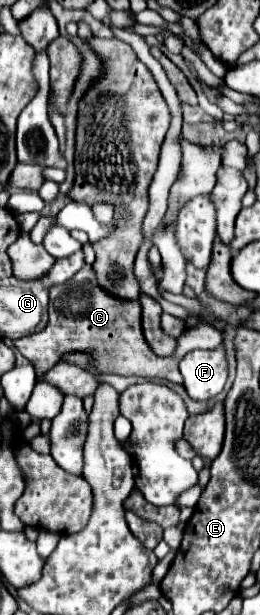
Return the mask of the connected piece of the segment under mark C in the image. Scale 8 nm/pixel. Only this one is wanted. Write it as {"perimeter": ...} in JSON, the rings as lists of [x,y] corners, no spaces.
{"perimeter":[[[84,266],[80,272],[74,274],[74,280],[70,280],[70,288],[66,286],[52,286],[50,288],[50,320],[48,326],[40,332],[40,334],[32,334],[32,346],[20,346],[22,352],[26,354],[26,358],[34,364],[36,374],[44,374],[48,372],[66,352],[94,352],[94,356],[98,356],[98,364],[94,364],[94,374],[96,378],[102,378],[102,374],[118,374],[118,376],[140,376],[140,378],[162,378],[168,382],[176,382],[182,384],[182,376],[178,372],[178,362],[182,360],[182,356],[194,348],[216,348],[222,342],[220,332],[210,324],[210,322],[198,322],[196,326],[184,330],[184,334],[178,338],[178,346],[174,350],[172,356],[156,356],[150,346],[146,344],[144,336],[142,336],[142,308],[138,300],[114,300],[114,296],[106,296],[106,292],[102,292],[102,288],[98,288],[96,282],[96,272],[92,270],[92,266]]]}

